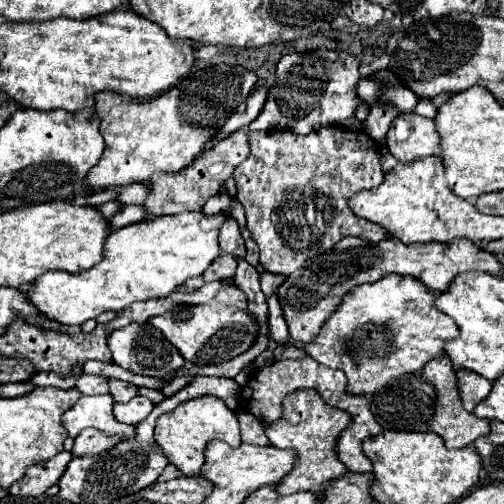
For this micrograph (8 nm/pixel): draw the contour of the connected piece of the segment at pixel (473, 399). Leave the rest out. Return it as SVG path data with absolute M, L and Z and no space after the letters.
M458 370L456 372L456 388L458 388L460 400L464 404L464 410L472 412L474 406L490 394L492 382L486 378L480 378L478 374L468 374L466 370Z

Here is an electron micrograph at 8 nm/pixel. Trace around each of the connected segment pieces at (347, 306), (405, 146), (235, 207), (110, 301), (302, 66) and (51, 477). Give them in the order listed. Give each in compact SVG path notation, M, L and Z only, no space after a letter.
M392 274L380 282L356 286L342 298L316 338L298 348L316 362L342 370L348 378L348 394L374 394L392 378L422 370L430 358L444 354L446 340L456 338L456 324L444 312L436 310L432 302L434 294L424 290L416 278L396 278Z
M400 114L388 134L386 134L386 146L388 152L398 162L412 162L416 158L424 156L436 156L440 140L436 138L436 126L430 118L418 116L418 114Z
M236 197L232 198L230 213L238 222L239 227L246 227L245 210Z
M184 212L112 230L104 242L104 258L96 266L80 274L50 270L32 282L26 298L48 320L80 326L106 310L120 312L132 302L168 296L186 278L202 276L212 260L218 258L220 246L216 234L220 222L224 222L224 214L204 216L202 212Z
M314 50L306 54L290 52L276 64L276 82L268 90L268 100L260 116L250 124L250 130L292 130L296 134L310 134L324 126L338 126L358 106L356 86L360 80L360 60L340 50Z
M60 452L54 458L50 458L48 462L28 466L26 474L14 486L16 496L40 496L40 494L44 494L52 484L56 484L60 480L60 476L64 474L70 460L72 460L72 452Z

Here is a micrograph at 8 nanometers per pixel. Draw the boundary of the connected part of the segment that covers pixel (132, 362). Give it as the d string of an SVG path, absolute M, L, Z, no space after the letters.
M132 322L124 328L112 330L112 336L108 336L108 348L112 350L114 364L118 364L126 370L132 370L136 374L152 376L152 378L164 378L184 366L184 358L180 356L180 352L150 322L144 322L144 324Z

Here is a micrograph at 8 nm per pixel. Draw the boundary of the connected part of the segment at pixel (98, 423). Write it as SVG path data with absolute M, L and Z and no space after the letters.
M88 396L80 398L70 410L62 414L62 424L72 438L76 438L84 428L96 428L106 434L120 434L124 440L134 436L134 426L124 426L112 418L112 396Z

